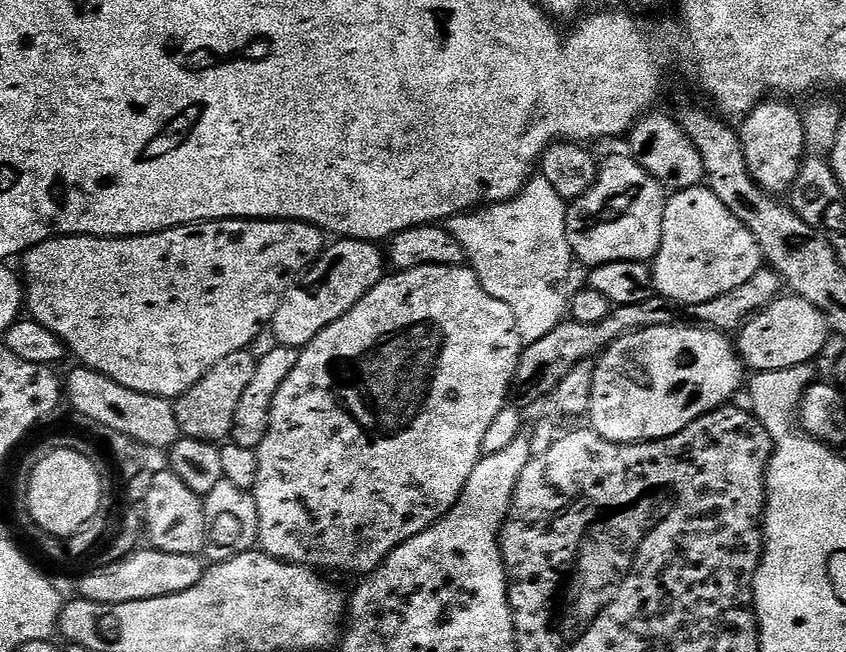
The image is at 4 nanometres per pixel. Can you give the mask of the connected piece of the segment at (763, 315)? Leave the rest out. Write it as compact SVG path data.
M781 294L740 327L734 343L740 359L753 373L773 372L811 365L812 359L827 346L828 336L828 319L818 306L795 294Z

